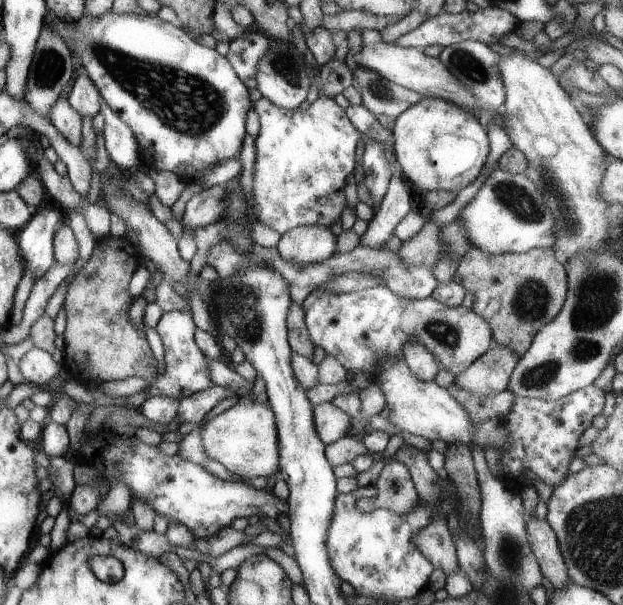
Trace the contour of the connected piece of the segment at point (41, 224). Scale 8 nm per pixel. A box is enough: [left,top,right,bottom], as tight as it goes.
[16,204,61,282]

